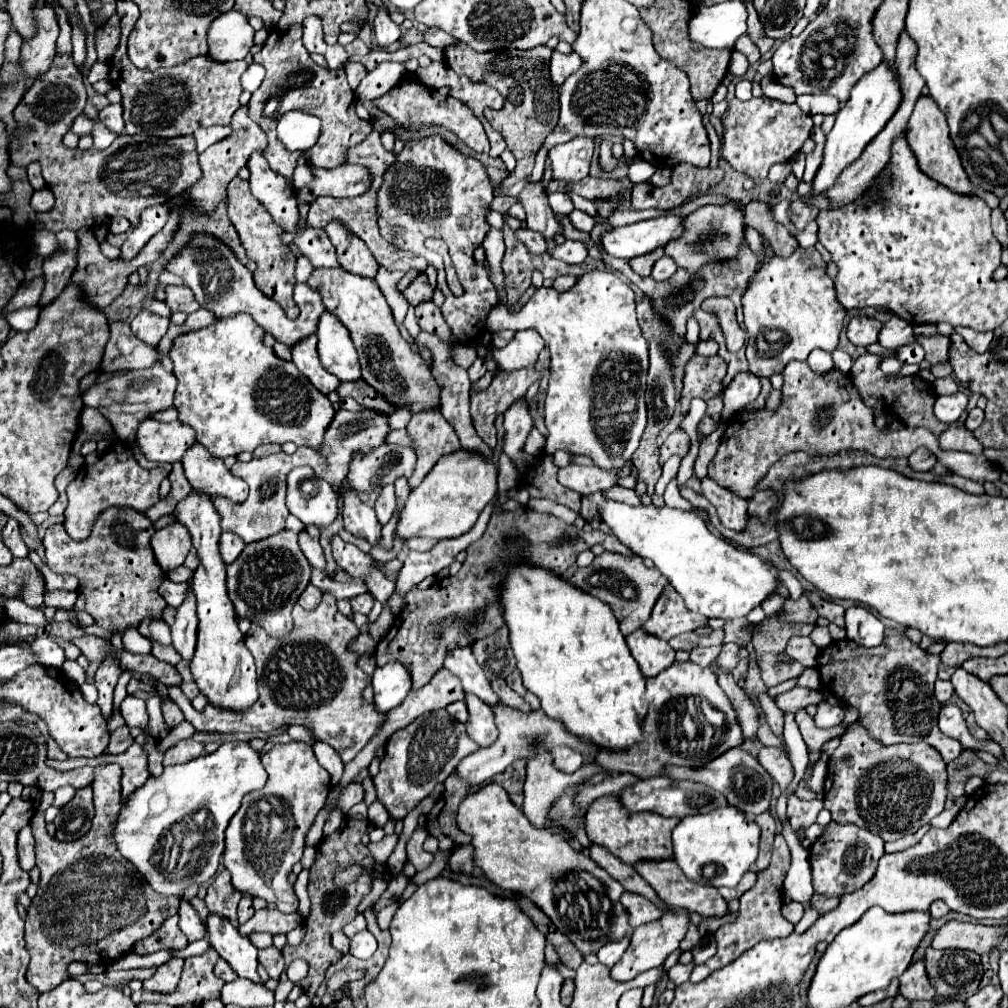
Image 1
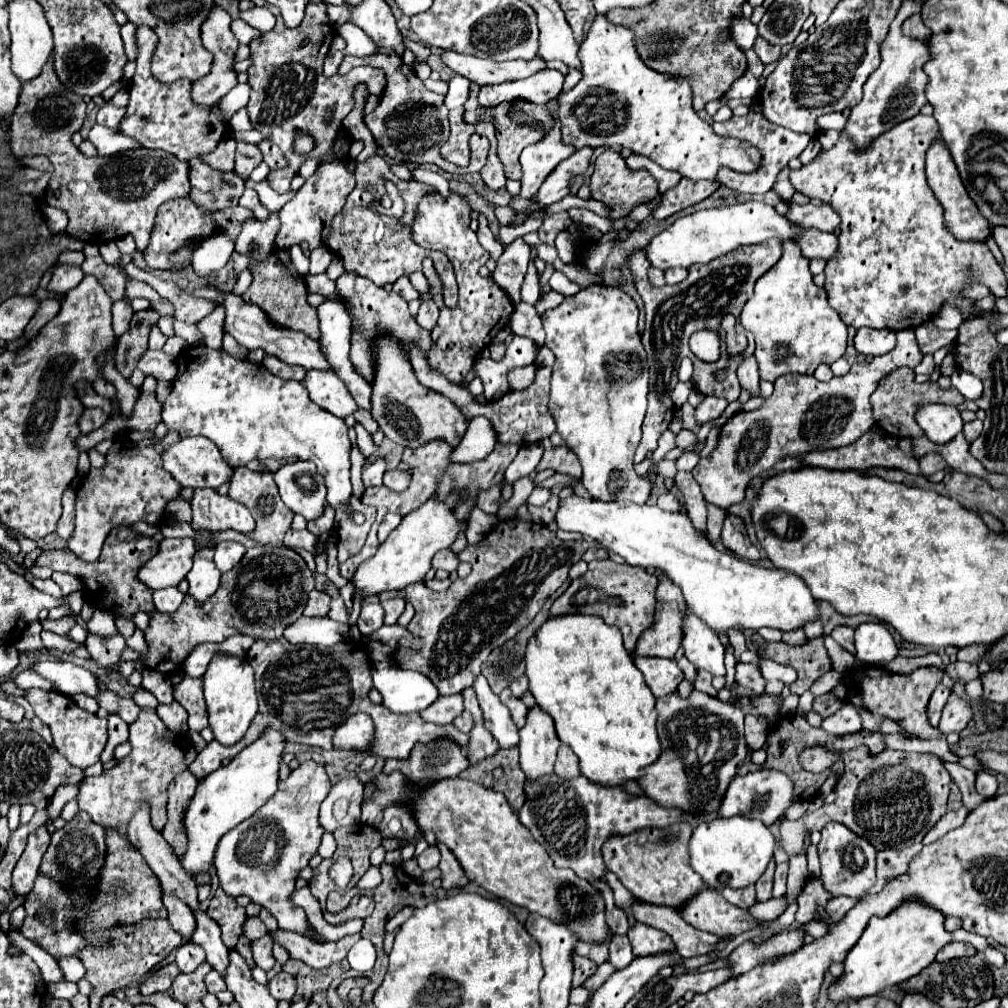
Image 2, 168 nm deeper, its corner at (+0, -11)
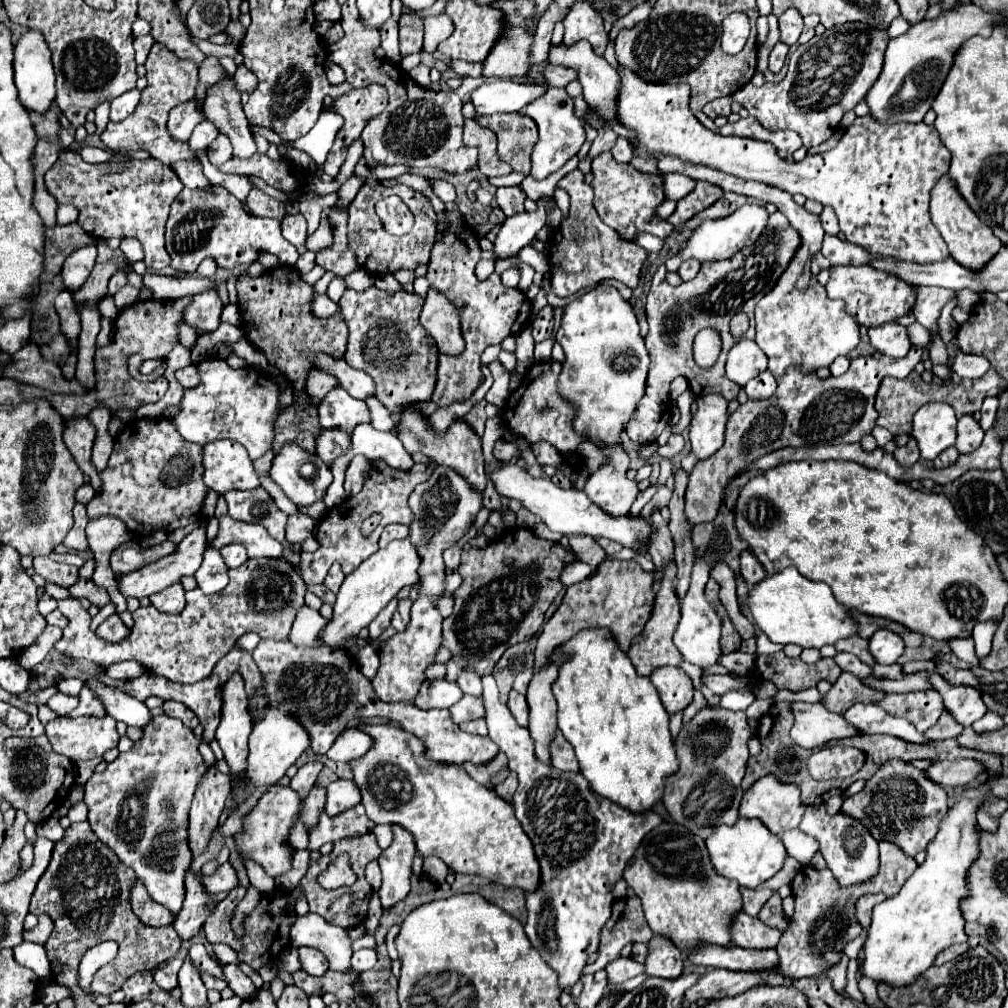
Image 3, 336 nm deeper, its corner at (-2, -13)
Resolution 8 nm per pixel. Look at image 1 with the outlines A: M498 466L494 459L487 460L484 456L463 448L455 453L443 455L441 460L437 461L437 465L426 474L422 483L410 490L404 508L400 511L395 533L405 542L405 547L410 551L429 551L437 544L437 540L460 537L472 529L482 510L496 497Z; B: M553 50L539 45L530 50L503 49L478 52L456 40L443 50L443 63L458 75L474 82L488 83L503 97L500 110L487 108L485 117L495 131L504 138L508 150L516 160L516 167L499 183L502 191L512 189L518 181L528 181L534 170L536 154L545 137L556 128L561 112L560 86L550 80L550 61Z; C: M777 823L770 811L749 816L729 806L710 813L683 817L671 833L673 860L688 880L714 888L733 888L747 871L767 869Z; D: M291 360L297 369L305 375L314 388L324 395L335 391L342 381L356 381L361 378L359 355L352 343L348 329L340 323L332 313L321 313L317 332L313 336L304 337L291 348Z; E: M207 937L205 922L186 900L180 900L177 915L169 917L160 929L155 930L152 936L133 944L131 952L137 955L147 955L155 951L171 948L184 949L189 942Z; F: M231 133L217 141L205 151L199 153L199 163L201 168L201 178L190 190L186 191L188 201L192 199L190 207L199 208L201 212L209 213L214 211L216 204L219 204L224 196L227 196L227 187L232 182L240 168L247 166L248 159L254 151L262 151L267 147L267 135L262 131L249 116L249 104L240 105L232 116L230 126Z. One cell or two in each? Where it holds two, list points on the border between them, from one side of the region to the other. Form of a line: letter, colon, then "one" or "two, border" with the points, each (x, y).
A: two, border (437, 539), (435, 537), (410, 536), (405, 542)
B: one
C: two, border (753, 816), (752, 819), (759, 829), (758, 852), (753, 868)
D: two, border (317, 332), (316, 351), (320, 363), (341, 381)
E: two, border (178, 915), (180, 931), (189, 941)
F: one

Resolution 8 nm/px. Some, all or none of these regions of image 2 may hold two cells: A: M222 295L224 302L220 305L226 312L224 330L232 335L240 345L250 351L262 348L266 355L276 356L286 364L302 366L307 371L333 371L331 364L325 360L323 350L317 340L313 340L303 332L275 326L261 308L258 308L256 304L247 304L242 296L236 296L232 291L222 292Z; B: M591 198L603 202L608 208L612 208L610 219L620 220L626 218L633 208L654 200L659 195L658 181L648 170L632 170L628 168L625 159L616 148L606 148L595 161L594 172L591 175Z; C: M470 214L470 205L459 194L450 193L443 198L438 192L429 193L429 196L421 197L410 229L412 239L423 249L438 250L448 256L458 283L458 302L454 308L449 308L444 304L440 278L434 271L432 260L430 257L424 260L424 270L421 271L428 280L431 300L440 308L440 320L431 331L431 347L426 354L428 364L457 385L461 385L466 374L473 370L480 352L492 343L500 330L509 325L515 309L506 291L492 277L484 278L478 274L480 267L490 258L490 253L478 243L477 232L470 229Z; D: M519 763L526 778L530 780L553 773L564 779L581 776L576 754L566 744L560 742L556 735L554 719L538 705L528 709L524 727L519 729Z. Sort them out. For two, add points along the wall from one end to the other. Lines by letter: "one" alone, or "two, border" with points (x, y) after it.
A: one
B: one
C: one
D: two, border (561, 743), (556, 750), (553, 766), (554, 772)

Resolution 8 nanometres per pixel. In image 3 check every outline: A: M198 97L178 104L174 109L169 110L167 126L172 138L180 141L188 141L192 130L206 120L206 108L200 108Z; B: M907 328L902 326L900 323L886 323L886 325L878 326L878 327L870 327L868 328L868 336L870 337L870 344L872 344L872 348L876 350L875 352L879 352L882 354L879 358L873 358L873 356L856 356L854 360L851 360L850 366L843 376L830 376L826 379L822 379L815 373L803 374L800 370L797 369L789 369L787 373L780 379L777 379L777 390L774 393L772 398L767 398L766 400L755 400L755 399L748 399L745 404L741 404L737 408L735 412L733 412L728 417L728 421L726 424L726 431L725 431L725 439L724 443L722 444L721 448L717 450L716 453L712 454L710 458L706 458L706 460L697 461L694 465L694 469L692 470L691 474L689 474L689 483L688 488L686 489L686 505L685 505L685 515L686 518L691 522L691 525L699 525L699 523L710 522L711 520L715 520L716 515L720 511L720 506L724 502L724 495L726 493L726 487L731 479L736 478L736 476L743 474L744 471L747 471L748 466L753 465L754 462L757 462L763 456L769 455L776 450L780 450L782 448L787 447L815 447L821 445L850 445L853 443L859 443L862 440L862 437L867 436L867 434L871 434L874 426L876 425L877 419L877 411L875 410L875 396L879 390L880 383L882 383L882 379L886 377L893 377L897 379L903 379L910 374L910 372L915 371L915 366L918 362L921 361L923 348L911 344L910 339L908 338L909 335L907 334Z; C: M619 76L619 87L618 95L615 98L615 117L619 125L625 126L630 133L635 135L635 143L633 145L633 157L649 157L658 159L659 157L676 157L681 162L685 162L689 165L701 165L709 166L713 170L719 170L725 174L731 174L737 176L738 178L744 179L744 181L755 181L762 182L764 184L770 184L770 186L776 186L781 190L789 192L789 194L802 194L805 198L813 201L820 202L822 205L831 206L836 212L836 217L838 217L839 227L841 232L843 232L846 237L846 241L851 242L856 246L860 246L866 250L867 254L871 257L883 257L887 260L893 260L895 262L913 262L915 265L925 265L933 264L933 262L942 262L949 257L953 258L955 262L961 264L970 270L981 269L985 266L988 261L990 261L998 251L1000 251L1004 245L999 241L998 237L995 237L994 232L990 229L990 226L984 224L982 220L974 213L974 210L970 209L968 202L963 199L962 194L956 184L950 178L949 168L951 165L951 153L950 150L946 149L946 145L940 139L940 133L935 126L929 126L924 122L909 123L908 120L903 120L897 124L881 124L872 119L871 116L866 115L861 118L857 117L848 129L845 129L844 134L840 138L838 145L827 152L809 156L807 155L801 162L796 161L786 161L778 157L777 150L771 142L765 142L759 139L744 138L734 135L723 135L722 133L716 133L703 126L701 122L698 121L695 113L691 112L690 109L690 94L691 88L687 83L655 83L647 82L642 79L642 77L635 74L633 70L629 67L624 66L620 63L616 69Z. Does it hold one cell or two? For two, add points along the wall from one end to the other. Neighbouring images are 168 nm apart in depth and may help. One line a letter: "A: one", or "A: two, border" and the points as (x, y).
A: one
B: two, border (912, 346), (901, 357), (882, 356)
C: two, border (948, 173), (944, 173), (930, 190), (928, 213), (931, 222), (945, 242), (950, 256)

